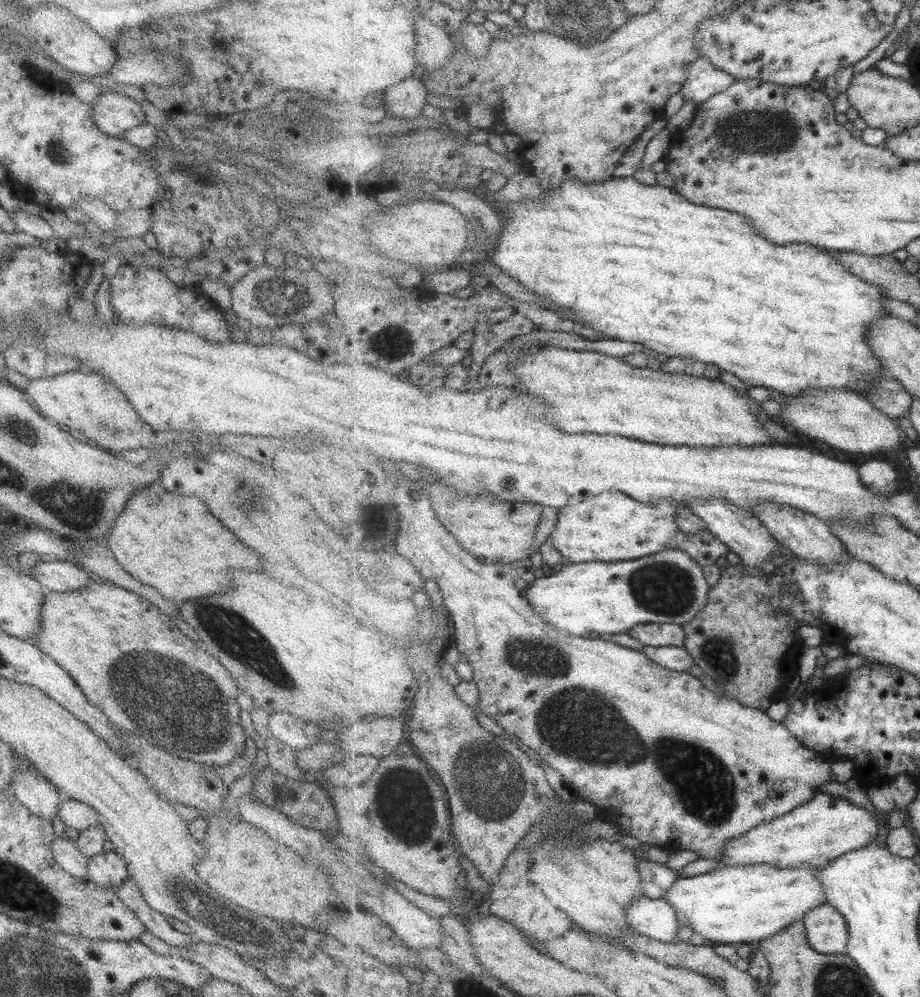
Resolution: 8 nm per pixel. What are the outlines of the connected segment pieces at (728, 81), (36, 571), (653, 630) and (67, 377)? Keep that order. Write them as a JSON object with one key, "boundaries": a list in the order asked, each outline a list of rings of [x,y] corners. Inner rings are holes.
{"boundaries":[[[[701,58],[687,69],[687,82],[681,88],[681,95],[695,104],[705,102],[727,90],[738,80],[721,69],[717,69],[708,59]]],[[[37,561],[29,569],[29,576],[37,580],[44,590],[51,592],[73,592],[85,588],[93,575],[67,561]]],[[[649,623],[640,624],[629,630],[629,635],[637,638],[646,646],[663,647],[677,646],[683,647],[683,642],[687,638],[687,633],[682,625]]],[[[82,370],[63,372],[49,378],[33,378],[25,382],[23,392],[31,406],[55,424],[65,424],[108,452],[119,455],[122,451],[150,448],[155,431],[137,414],[117,387],[107,383],[97,373],[81,374]]]]}

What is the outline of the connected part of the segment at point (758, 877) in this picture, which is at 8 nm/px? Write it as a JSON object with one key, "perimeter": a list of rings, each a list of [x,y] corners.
{"perimeter":[[[772,864],[725,865],[693,877],[680,877],[663,897],[677,909],[680,924],[689,924],[704,940],[733,946],[761,942],[826,903],[817,870],[811,865],[788,869]]]}

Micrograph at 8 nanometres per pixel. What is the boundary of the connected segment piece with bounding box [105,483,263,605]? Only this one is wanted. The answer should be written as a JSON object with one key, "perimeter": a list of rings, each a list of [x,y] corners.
{"perimeter":[[[161,484],[142,487],[131,496],[114,520],[105,545],[112,552],[121,568],[143,585],[153,586],[158,594],[173,604],[179,605],[190,599],[204,598],[209,594],[225,594],[231,584],[231,570],[263,570],[261,556],[253,549],[243,546],[229,530],[219,524],[199,498],[166,492]]]}

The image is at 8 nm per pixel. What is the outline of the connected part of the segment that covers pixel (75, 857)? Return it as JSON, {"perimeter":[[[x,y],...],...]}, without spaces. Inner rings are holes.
{"perimeter":[[[53,836],[51,852],[56,864],[65,870],[67,874],[70,874],[73,878],[83,878],[84,880],[88,880],[88,857],[79,852],[76,842],[69,840],[66,836]]]}

